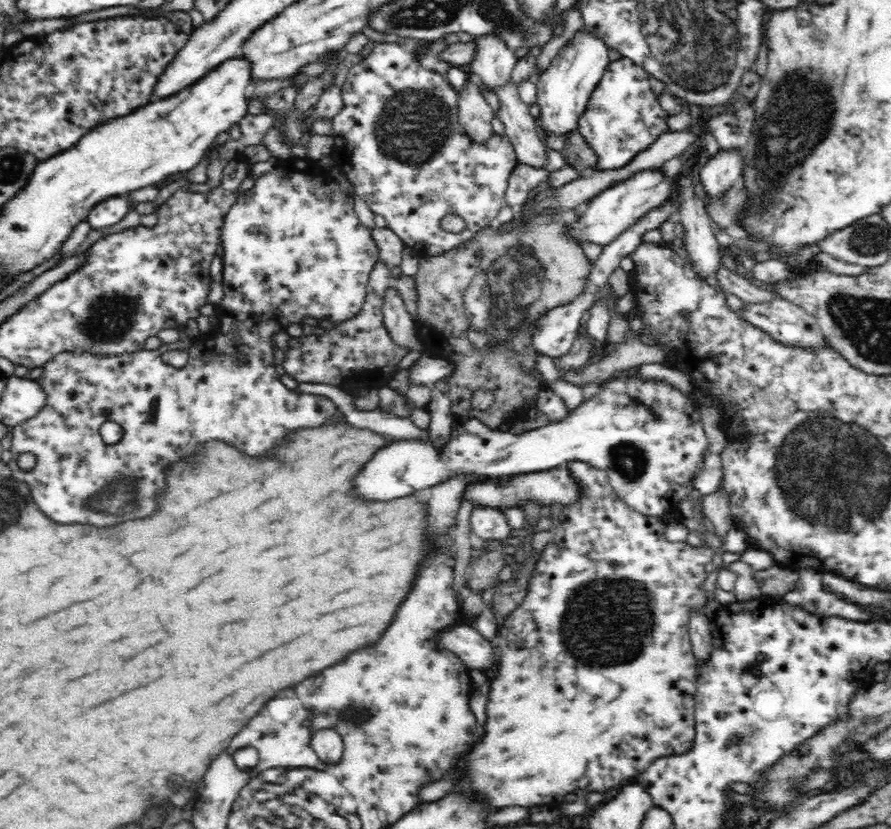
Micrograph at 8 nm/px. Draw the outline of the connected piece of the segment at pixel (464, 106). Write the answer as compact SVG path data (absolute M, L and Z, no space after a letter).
M474 82L466 84L458 92L458 95L457 121L459 122L459 127L470 142L484 146L494 134L490 121L495 111L488 105Z

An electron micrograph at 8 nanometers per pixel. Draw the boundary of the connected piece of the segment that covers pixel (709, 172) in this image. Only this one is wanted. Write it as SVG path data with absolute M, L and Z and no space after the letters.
M719 151L710 162L697 172L698 183L702 184L711 202L718 202L724 194L739 187L742 176L742 155L737 152Z

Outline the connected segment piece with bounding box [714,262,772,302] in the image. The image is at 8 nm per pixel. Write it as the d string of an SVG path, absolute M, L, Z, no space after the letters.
M718 263L714 276L724 294L736 295L743 302L762 302L772 296L772 292L754 286L738 269L733 270L726 263Z

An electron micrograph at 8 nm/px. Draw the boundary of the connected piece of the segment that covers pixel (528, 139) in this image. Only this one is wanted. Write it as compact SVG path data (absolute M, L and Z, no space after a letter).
M513 84L504 86L496 94L501 102L497 113L504 123L506 136L515 148L518 162L536 170L548 168L548 147L540 140L537 119L530 115L529 104L519 97Z

